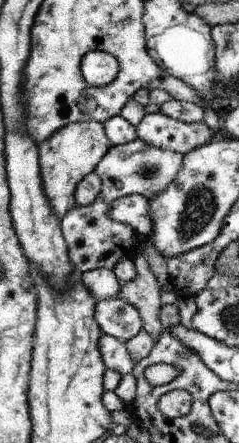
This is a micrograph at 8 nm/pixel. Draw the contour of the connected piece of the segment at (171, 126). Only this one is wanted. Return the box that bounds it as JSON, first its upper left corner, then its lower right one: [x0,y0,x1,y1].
[135,112,211,155]

